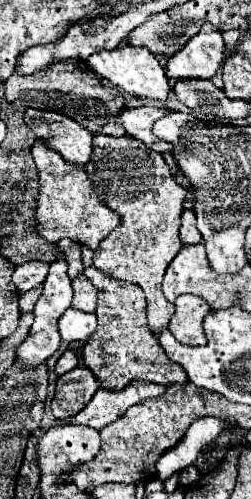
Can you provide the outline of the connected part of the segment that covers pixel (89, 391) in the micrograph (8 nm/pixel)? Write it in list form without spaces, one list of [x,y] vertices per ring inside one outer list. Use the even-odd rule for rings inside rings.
[[[77,366],[69,370],[57,380],[55,398],[51,402],[53,416],[55,418],[75,416],[79,410],[83,410],[91,402],[97,390],[99,390],[99,382],[95,380],[93,372],[89,372],[89,368]]]

